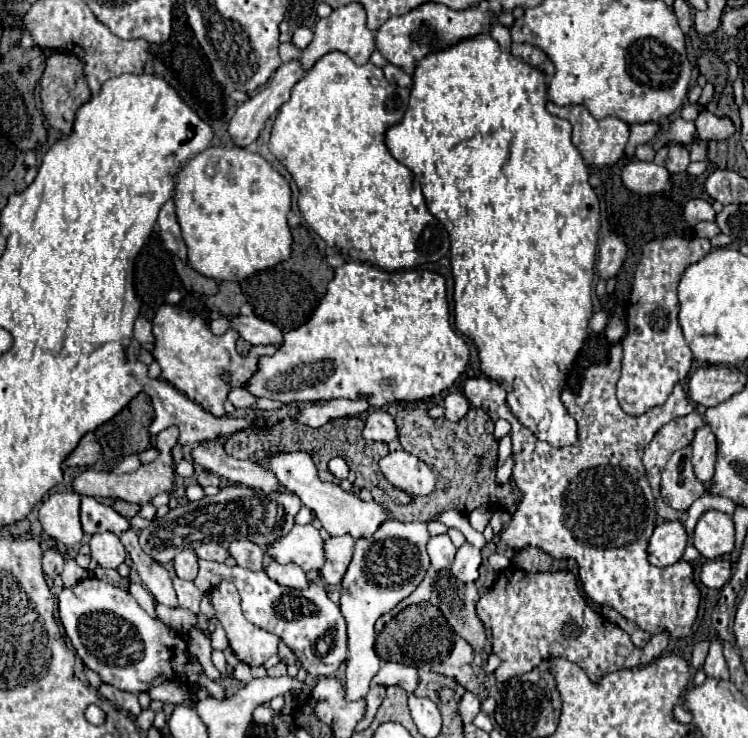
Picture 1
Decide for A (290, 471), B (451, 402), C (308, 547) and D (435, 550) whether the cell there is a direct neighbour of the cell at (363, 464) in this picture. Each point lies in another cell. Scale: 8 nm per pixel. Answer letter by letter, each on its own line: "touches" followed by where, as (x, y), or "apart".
A: touches (296, 451)
B: apart
C: apart
D: apart

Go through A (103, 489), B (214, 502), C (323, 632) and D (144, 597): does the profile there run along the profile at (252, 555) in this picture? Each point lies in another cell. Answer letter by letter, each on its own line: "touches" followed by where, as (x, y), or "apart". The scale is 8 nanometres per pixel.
A: apart
B: touches (247, 540)
C: touches (249, 568)
D: apart

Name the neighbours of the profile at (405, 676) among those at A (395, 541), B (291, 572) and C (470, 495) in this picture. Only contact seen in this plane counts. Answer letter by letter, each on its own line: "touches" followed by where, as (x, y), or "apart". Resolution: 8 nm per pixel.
A: touches (377, 673)
B: apart
C: apart

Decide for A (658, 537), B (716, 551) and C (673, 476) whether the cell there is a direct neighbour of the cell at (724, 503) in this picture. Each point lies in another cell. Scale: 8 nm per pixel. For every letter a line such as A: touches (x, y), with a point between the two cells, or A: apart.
A: touches (685, 531)
B: touches (703, 513)
C: touches (695, 500)

